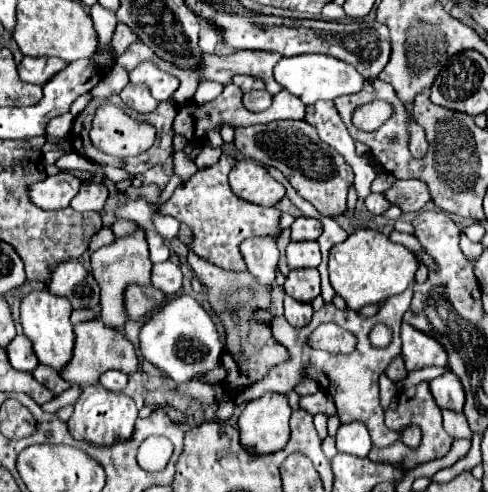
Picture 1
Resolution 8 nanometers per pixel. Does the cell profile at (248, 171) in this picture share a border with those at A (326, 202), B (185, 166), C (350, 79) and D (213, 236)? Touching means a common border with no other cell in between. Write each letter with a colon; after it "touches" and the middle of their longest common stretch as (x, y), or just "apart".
A: touches (255, 161)
B: apart
C: apart
D: touches (239, 196)

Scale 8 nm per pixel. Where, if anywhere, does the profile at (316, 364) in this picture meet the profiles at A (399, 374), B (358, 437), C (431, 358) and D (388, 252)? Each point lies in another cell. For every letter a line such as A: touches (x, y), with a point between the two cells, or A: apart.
A: touches (391, 361)
B: touches (363, 425)
C: touches (401, 338)
D: touches (398, 294)

